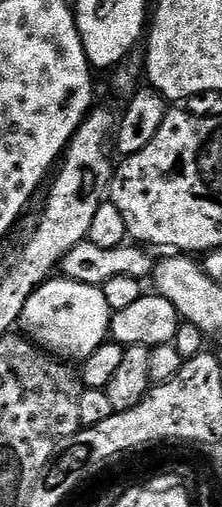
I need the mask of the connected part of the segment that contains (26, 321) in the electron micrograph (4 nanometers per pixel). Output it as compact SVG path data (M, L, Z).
M52 279L29 295L29 303L25 303L25 311L21 311L19 316L18 328L22 336L39 346L44 353L67 363L82 363L108 340L111 315L111 308L109 303L105 303L100 286Z

